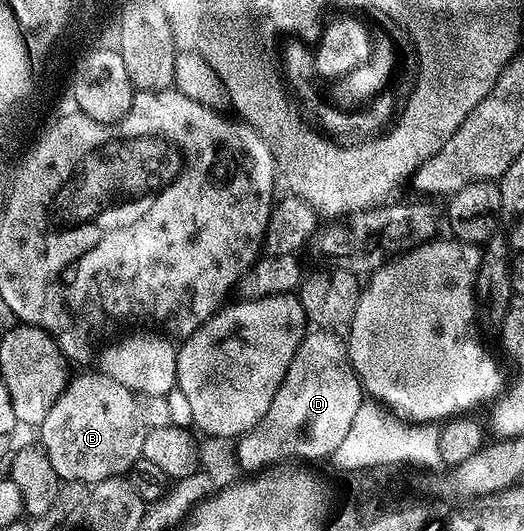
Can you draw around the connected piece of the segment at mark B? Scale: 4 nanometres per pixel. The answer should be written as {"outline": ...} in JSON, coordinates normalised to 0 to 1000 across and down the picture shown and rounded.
{"outline":[[[177,699],[155,710],[139,708],[118,744],[95,766],[88,789],[73,804],[73,836],[95,864],[95,879],[115,896],[116,908],[153,906],[158,913],[177,915],[212,898],[237,898],[269,861],[277,806],[267,798],[267,763],[261,742],[250,740],[233,721],[218,721],[198,702]]]}

